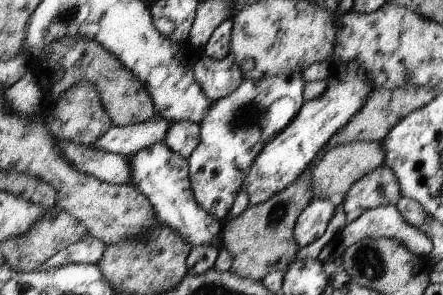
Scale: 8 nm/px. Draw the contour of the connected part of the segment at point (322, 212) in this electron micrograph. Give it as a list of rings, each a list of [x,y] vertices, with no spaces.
[[[312,199],[295,223],[295,240],[300,247],[308,246],[324,234],[335,206],[330,199]]]

